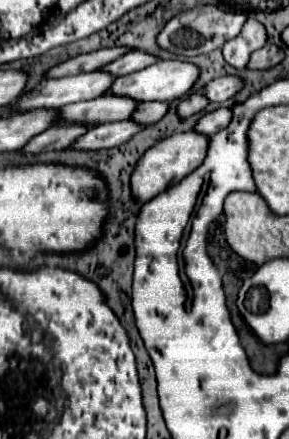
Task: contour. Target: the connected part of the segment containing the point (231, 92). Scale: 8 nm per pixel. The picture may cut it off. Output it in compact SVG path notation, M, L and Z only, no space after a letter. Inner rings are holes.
M225 75L219 79L213 79L211 85L207 83L207 87L203 89L203 93L211 99L211 101L227 101L231 97L235 97L235 93L239 93L243 89L243 79L237 75Z

